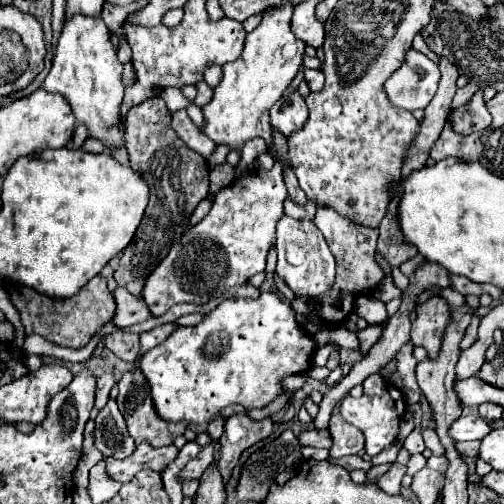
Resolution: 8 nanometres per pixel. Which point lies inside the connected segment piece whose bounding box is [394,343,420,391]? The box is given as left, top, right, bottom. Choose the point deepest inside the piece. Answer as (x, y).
(404, 359)

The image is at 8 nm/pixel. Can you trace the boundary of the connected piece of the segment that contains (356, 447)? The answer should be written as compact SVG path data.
M334 413L330 419L330 427L328 427L330 435L332 435L332 449L330 449L330 457L344 457L350 453L358 453L360 451L360 443L364 443L364 435L360 433L360 429L356 429L354 425L348 425L340 413Z

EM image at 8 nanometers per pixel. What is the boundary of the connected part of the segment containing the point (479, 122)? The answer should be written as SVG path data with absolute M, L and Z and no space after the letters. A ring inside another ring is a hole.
M478 91L472 97L472 101L466 103L464 107L452 109L452 115L450 115L450 125L460 135L484 131L490 127L490 123L492 123L492 115L486 109L486 101L482 99L482 91Z

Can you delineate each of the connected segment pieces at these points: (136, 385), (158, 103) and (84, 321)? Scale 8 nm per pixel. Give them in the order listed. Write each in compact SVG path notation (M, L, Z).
M134 367L128 373L124 373L122 379L118 381L118 387L120 387L120 395L116 399L118 401L118 409L124 415L124 419L128 421L128 433L134 437L136 443L150 441L150 445L154 445L154 447L164 447L164 445L172 445L174 437L184 435L186 425L188 425L186 421L182 421L182 423L168 423L168 421L164 421L156 413L156 409L152 409L152 397L150 397L148 381L146 381L144 373L138 367Z
M158 97L132 107L124 121L124 139L130 157L130 167L144 173L152 193L150 203L146 207L146 215L134 239L124 249L120 257L120 267L114 271L116 283L136 297L142 297L142 287L148 273L152 273L152 269L156 269L156 265L168 255L168 249L186 231L196 205L208 195L206 159L186 147L186 143L172 129L170 121L172 113Z
M96 275L94 279L90 279L74 297L68 297L68 299L52 299L52 297L40 295L38 291L34 291L22 283L8 281L8 279L2 279L2 285L8 291L12 305L20 313L20 321L24 325L26 335L36 333L36 335L44 337L46 341L52 341L52 343L58 343L64 347L86 345L104 323L112 321L114 311L116 311L116 303L114 303L112 293L108 291L106 279L102 275Z

